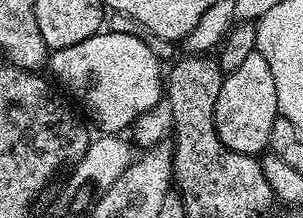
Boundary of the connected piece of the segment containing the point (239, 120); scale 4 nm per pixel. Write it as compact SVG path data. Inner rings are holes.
M255 50L249 53L248 59L238 69L226 72L221 85L221 93L217 93L217 105L215 106L215 128L217 137L233 153L242 155L262 156L268 150L273 133L275 120L280 118L277 105L277 85L273 82L273 73L269 69L269 61L261 57L261 53Z

